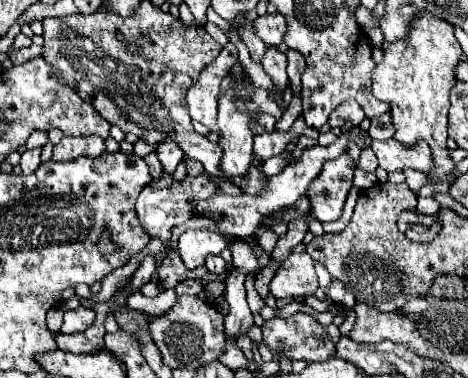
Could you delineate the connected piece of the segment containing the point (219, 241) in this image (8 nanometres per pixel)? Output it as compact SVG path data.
M187 230L179 238L179 256L187 268L205 264L209 254L221 254L229 246L229 240L213 230Z

